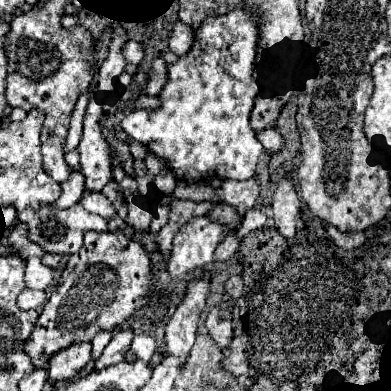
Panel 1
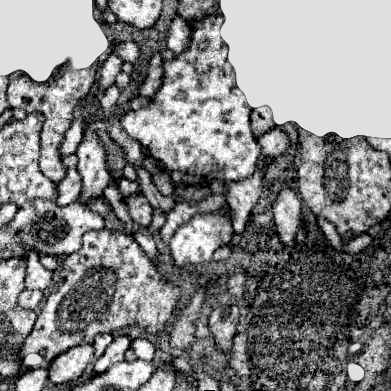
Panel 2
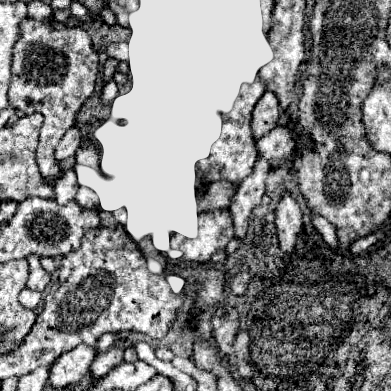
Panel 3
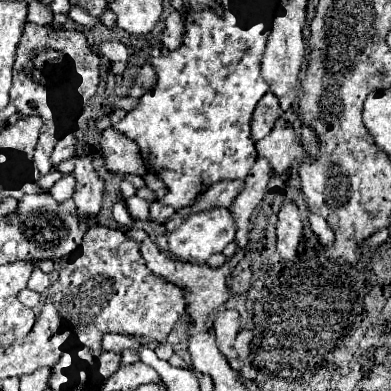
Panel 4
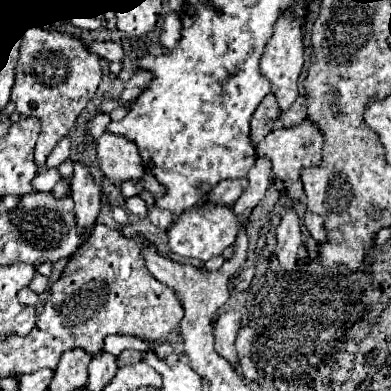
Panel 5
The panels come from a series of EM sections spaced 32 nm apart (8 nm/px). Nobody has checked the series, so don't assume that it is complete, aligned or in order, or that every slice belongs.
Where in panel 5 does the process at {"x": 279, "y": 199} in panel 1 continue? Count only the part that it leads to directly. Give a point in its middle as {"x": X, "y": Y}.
{"x": 290, "y": 239}

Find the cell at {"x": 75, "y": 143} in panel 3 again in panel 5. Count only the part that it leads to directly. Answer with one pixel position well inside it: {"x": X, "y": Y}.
{"x": 62, "y": 152}

